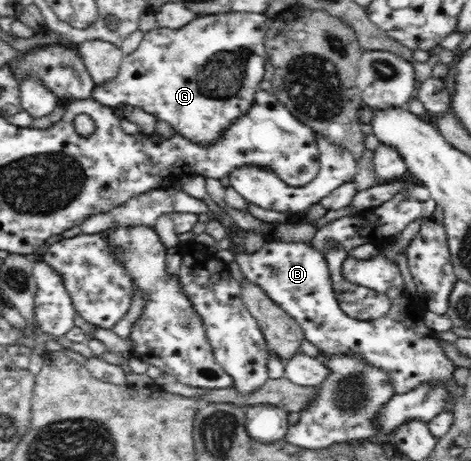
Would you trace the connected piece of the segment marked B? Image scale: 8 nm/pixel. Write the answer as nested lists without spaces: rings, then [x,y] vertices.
[[[268,238],[255,253],[236,254],[236,263],[245,280],[258,285],[278,306],[282,307],[304,331],[305,338],[322,354],[342,354],[354,351],[372,366],[381,367],[392,378],[397,395],[406,394],[434,378],[452,378],[454,362],[438,345],[438,336],[422,320],[422,309],[406,289],[398,265],[379,252],[376,256],[358,260],[348,256],[346,278],[356,285],[384,293],[392,302],[389,312],[371,321],[350,318],[340,308],[331,282],[326,259],[310,243]]]

